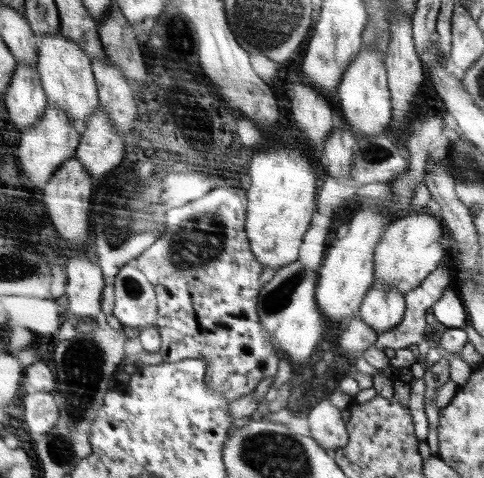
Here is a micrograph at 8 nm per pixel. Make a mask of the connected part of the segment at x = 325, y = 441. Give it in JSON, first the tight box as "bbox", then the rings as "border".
{"bbox":[307,400,349,452],"border":[[[328,400],[315,404],[307,418],[310,437],[318,441],[322,449],[336,452],[346,447],[349,439],[346,424],[342,422],[338,408],[334,408]]]}

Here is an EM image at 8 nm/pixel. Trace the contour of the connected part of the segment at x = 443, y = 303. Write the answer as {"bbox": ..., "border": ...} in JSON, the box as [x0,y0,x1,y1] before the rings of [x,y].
{"bbox":[431,286,468,328],"border":[[[448,286],[444,294],[431,306],[434,318],[449,328],[464,328],[468,324],[468,314],[455,286]]]}

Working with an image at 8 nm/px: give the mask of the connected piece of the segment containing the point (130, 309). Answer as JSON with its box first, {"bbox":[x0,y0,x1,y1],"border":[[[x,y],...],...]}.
{"bbox":[115,261,159,330],"border":[[[136,261],[118,275],[115,316],[125,326],[144,330],[159,320],[159,293]]]}

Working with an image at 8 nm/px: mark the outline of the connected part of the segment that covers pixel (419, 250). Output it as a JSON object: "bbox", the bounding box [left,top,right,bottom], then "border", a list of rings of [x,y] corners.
{"bbox":[375,210,444,296],"border":[[[410,210],[402,218],[395,219],[383,234],[378,247],[375,248],[375,278],[377,284],[390,284],[405,296],[423,282],[444,258],[444,248],[440,246],[442,232],[440,217],[428,211]]]}

